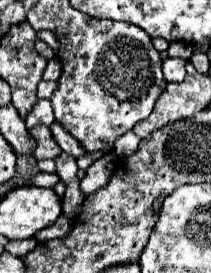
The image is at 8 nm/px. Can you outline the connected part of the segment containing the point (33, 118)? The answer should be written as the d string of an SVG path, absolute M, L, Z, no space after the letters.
M39 100L35 104L35 108L25 118L25 124L27 124L29 130L33 126L37 126L37 124L47 124L49 126L51 122L55 122L55 118L53 118L53 108L51 108L51 102L49 100Z

